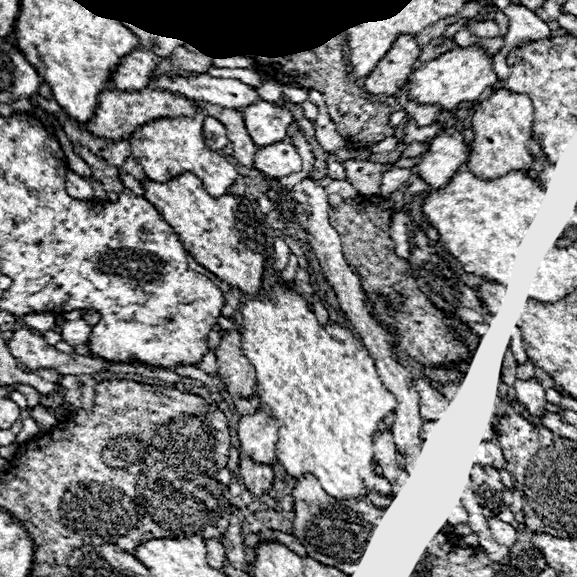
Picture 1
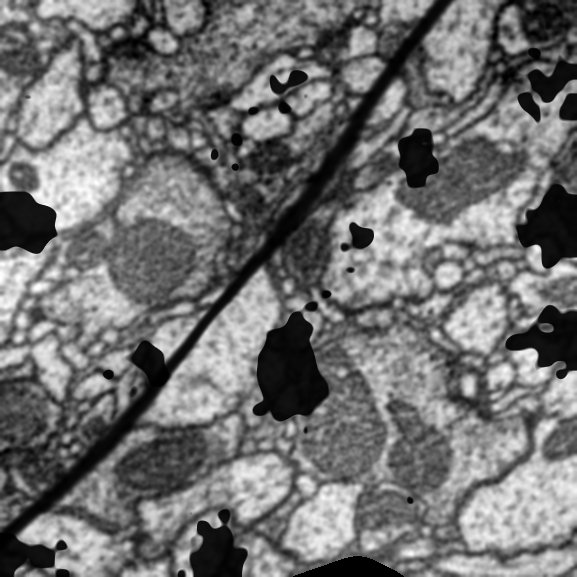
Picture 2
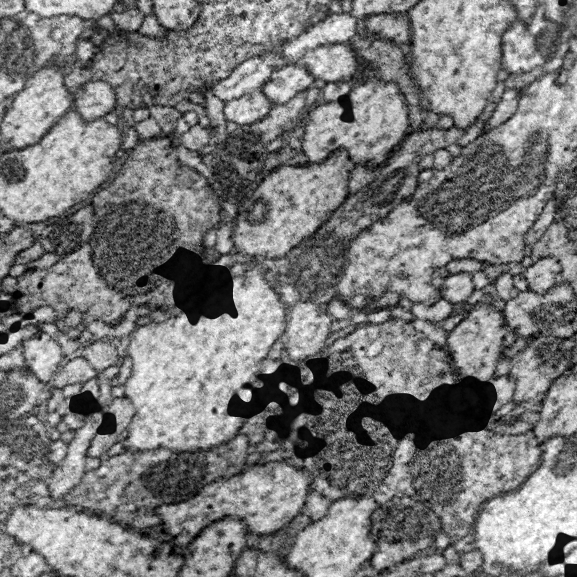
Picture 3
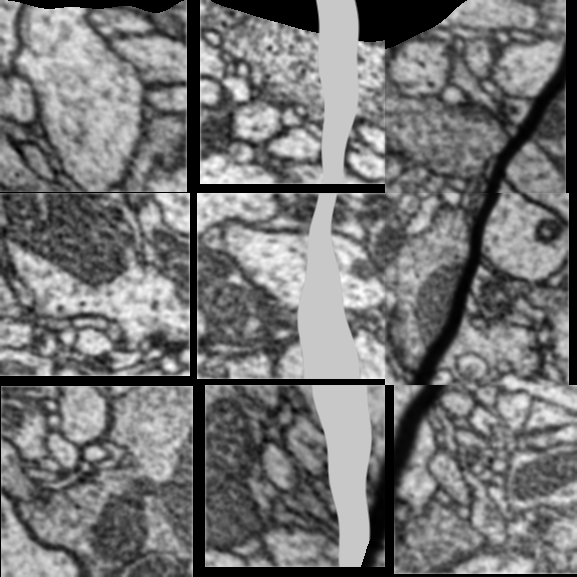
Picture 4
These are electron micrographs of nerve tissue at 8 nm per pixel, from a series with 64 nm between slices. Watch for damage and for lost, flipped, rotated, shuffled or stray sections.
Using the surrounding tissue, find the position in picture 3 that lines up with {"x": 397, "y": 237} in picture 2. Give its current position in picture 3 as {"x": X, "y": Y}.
{"x": 411, "y": 251}

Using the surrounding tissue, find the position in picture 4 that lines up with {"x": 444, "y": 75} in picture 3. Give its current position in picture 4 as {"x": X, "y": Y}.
{"x": 103, "y": 133}

